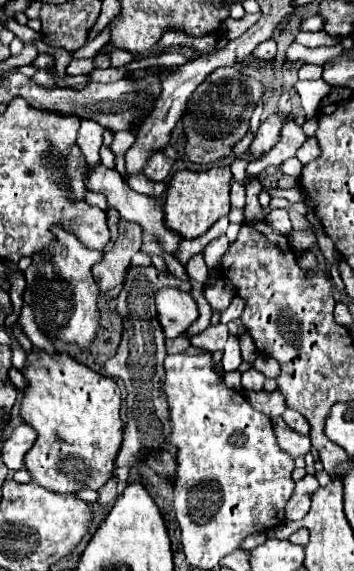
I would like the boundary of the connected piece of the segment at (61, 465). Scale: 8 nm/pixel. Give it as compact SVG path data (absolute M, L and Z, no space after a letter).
M33 347L27 353L27 363L21 373L27 379L27 387L23 389L21 399L21 419L25 425L37 431L37 439L23 459L33 481L55 493L73 493L79 489L97 491L101 485L105 485L105 481L111 479L111 473L115 469L115 457L123 441L123 421L119 417L119 385L113 379L103 377L101 373L77 363L67 353L49 355L39 347Z

